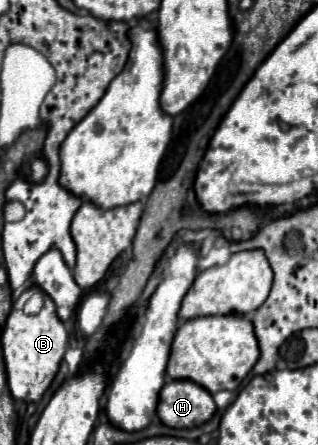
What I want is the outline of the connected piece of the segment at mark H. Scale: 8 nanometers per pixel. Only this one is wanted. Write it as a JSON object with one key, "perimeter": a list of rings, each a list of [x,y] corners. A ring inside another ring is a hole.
{"perimeter":[[[172,380],[160,390],[158,418],[170,428],[202,426],[214,410],[212,396],[190,380]]]}

